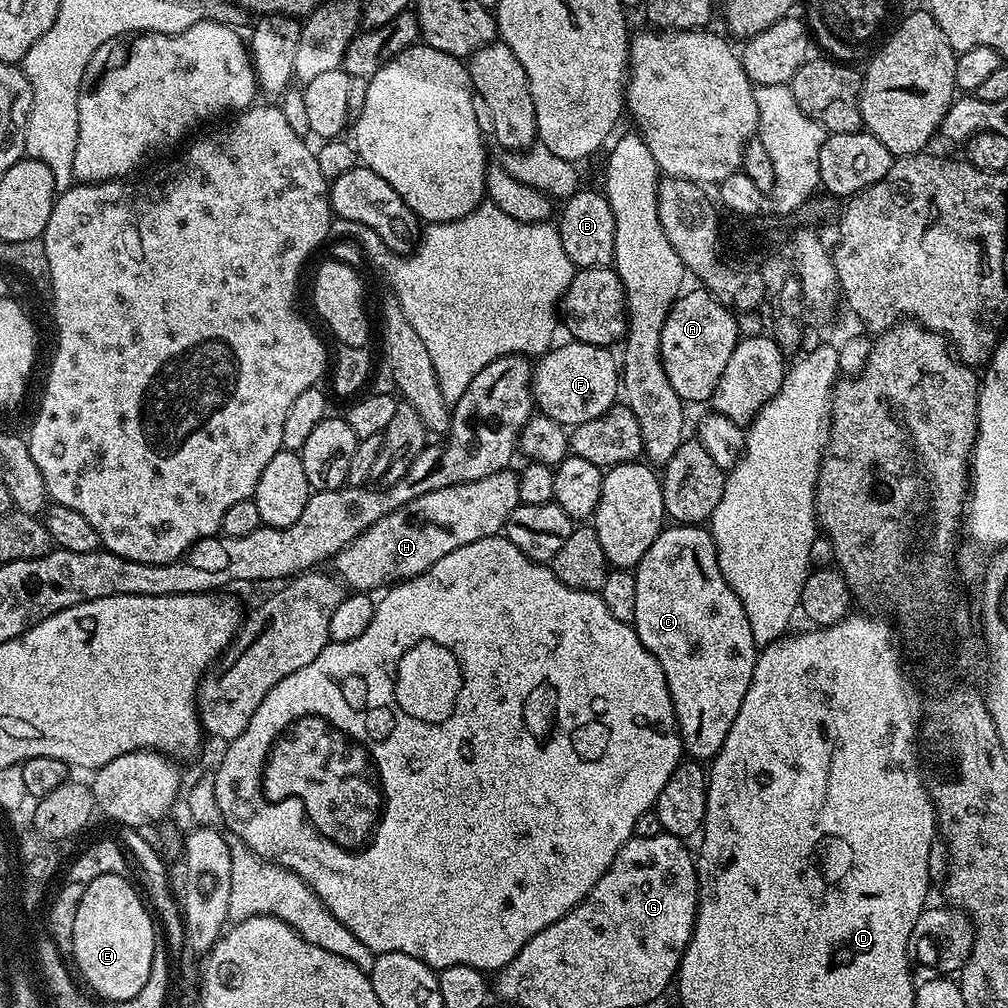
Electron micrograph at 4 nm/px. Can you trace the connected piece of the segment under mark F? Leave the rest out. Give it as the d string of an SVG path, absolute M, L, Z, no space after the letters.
M557 343L532 364L532 398L543 415L554 418L559 424L575 426L606 414L617 403L621 373L617 357L612 357L608 348L567 343Z

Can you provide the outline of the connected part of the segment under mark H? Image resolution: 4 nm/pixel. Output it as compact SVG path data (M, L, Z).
M505 470L469 484L452 484L449 488L422 494L374 522L374 526L344 547L334 557L335 575L360 594L372 594L375 588L412 580L430 570L438 558L446 558L446 554L458 550L458 546L470 546L470 542L478 542L484 536L503 533L506 518L510 518L521 503L519 481L515 471Z

